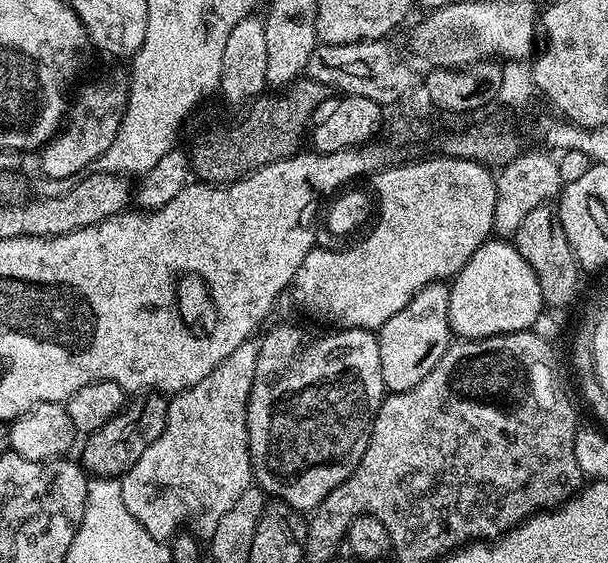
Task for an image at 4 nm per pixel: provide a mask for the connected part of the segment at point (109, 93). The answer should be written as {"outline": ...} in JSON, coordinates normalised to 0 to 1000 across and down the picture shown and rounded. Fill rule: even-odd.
{"outline":[[[207,137],[163,139],[158,146],[140,147],[125,163],[123,183],[118,188],[115,183],[97,236],[69,261],[63,275],[64,288],[71,293],[69,307],[76,314],[122,318],[145,298],[155,297],[156,286],[179,263],[179,256],[186,256],[186,249],[196,238],[202,201],[209,190],[211,151]]]}

